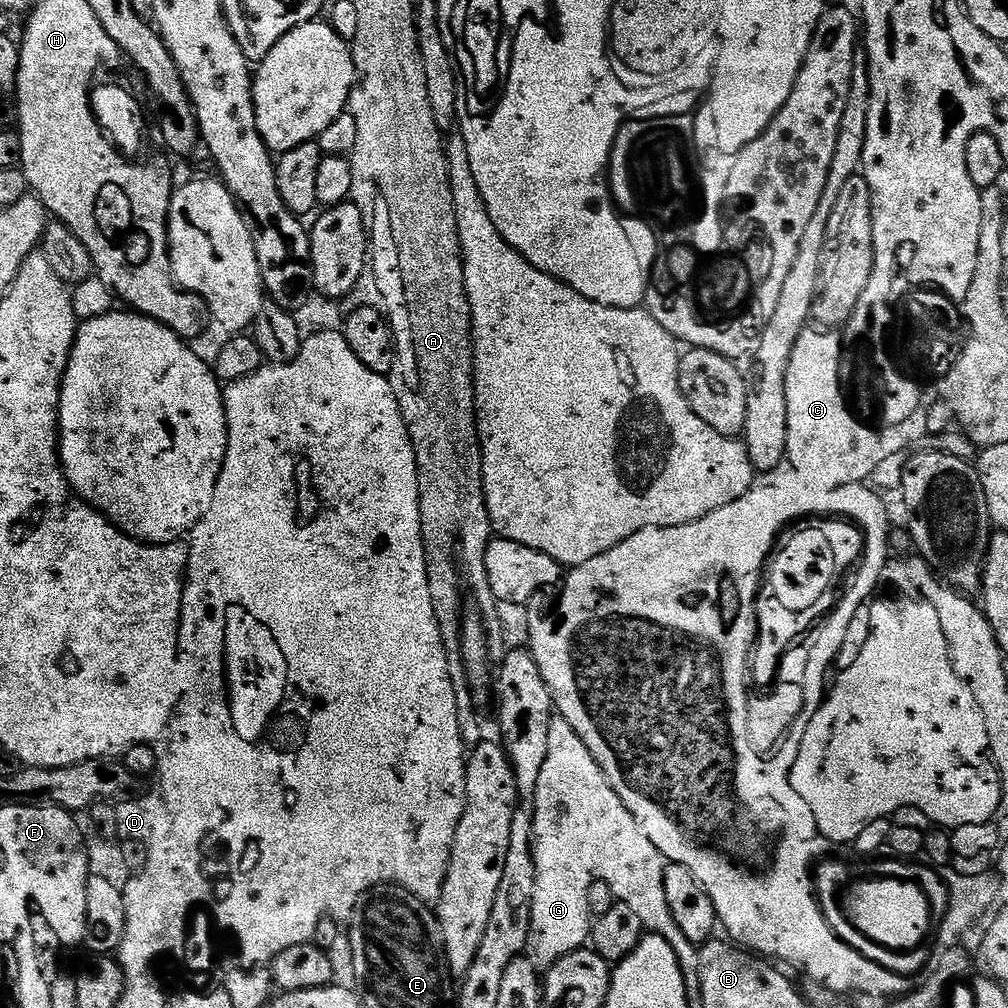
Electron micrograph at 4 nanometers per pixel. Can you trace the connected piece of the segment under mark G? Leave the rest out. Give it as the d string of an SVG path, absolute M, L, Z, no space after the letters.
M559 718L553 719L550 726L550 750L546 750L546 762L542 762L542 774L538 774L532 835L536 857L536 885L530 952L537 965L556 964L566 954L576 952L589 943L593 921L588 910L588 891L595 880L604 880L612 887L617 901L630 906L630 910L634 910L634 914L642 918L649 933L666 938L666 942L670 942L685 973L692 974L695 968L697 971L701 967L697 945L686 938L666 902L664 855L652 845L650 838L646 838L642 826L633 818L630 810L626 810L622 798L618 798L618 794L604 777L604 771L600 769L590 750L586 750L582 738L578 738L570 722Z

